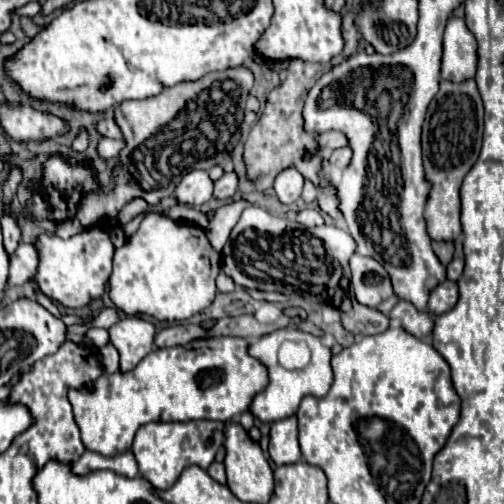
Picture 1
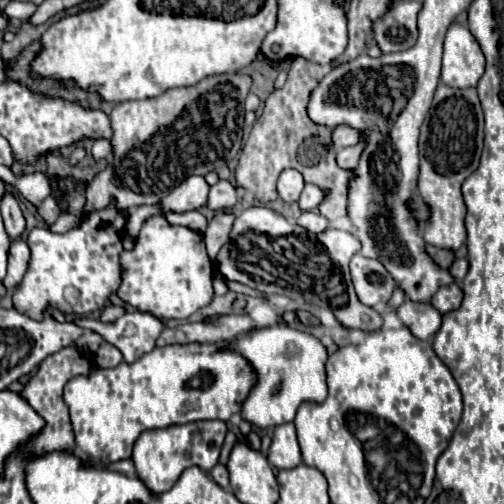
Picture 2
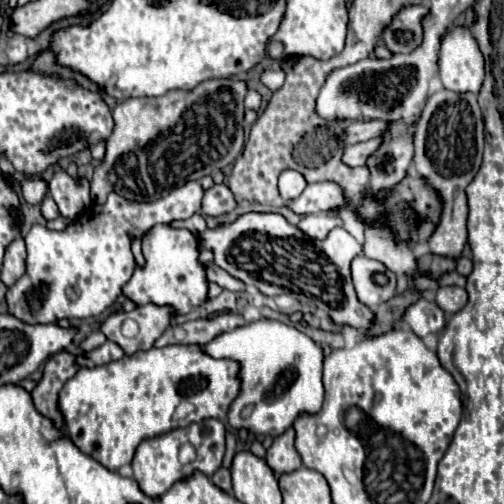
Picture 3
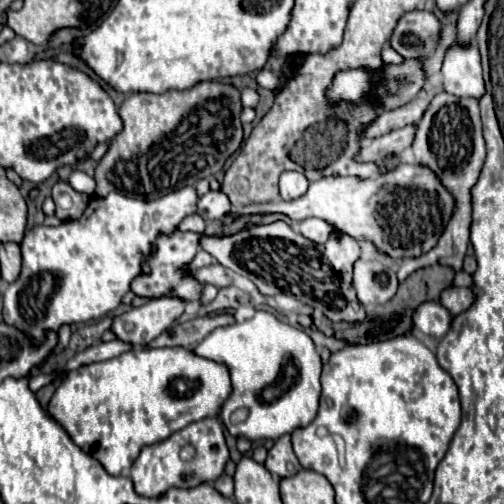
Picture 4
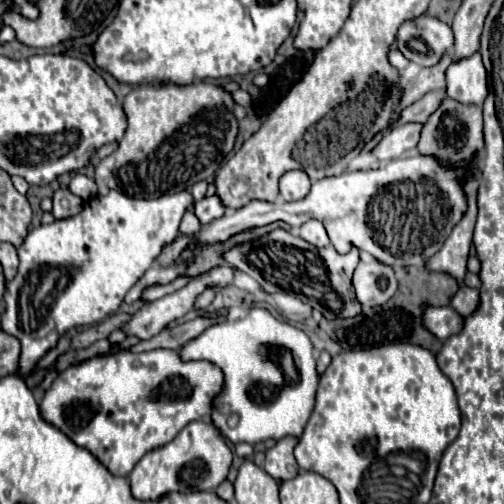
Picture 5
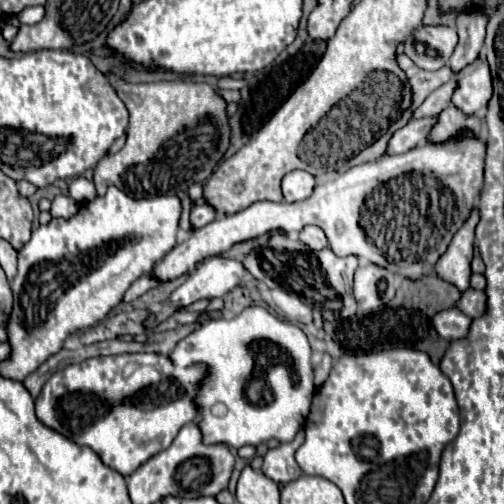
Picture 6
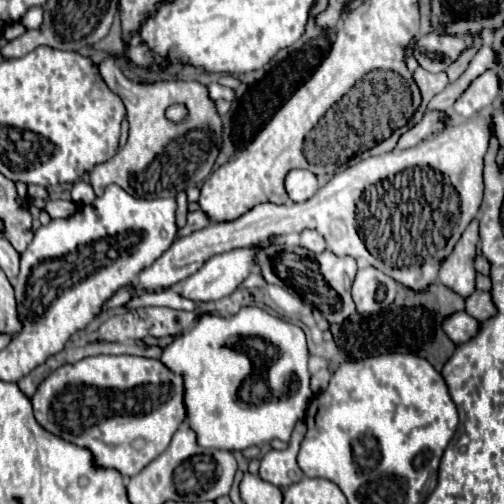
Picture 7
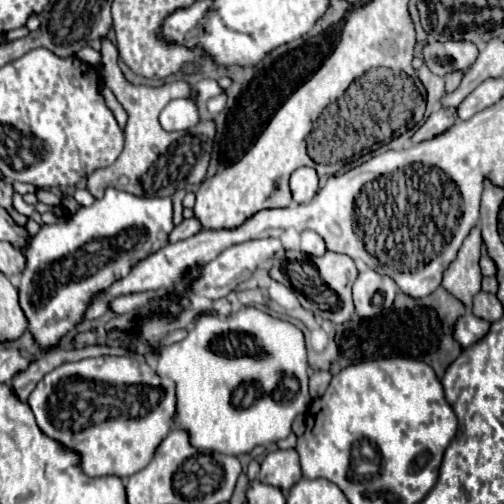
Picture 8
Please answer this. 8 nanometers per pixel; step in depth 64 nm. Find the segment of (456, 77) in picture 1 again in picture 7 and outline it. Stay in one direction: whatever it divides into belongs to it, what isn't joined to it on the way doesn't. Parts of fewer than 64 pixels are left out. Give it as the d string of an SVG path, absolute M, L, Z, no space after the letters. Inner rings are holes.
M486 70L484 74L480 74L470 86L468 90L456 100L454 104L454 114L468 118L476 112L480 112L482 108L490 106L496 100L496 92L498 92L498 80L496 80L496 72L494 70Z

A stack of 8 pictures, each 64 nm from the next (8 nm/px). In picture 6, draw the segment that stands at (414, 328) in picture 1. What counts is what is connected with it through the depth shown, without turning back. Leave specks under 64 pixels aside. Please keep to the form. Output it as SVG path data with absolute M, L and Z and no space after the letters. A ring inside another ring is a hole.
M448 308L438 312L432 318L432 326L434 330L444 338L444 340L456 340L456 338L464 338L468 332L468 324L470 318L464 316L458 308Z

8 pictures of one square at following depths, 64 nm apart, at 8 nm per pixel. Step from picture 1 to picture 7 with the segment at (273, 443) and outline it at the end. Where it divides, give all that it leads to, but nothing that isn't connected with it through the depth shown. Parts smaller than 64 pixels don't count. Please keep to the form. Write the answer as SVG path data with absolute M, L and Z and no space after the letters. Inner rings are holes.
M300 420L292 440L288 442L288 448L284 450L270 450L264 454L260 464L260 478L266 482L272 482L278 488L288 488L290 484L298 482L304 474L296 464L296 454L300 448L300 442L306 434L306 424Z

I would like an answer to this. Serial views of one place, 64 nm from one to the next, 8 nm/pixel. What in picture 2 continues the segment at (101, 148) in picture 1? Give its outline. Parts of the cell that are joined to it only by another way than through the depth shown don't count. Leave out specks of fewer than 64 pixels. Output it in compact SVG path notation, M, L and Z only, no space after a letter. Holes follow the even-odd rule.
M96 140L94 142L94 146L92 146L92 154L94 154L94 158L96 160L104 160L104 158L112 158L112 154L114 154L114 148L112 148L112 144L110 144L110 140Z

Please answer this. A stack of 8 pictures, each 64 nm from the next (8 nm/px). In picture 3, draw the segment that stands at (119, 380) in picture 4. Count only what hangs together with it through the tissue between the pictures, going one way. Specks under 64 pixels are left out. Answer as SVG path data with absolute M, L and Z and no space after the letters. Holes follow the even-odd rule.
M164 346L152 348L148 352L138 352L134 356L124 356L122 360L98 366L80 368L74 378L70 378L60 392L60 410L64 412L66 428L70 440L88 456L104 464L108 470L118 470L132 462L136 446L144 438L152 438L174 428L184 428L192 422L206 418L224 420L228 416L230 404L240 394L240 364L236 360L216 360L204 352L202 346ZM190 404L190 412L176 418L176 410Z

